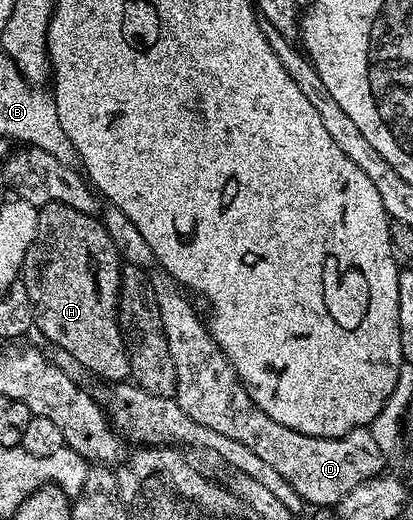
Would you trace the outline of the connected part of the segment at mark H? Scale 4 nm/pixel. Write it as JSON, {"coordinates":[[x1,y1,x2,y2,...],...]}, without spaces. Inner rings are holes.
{"coordinates":[[47,203,38,206,39,223,37,235,29,247,29,251,23,260,21,280,27,289,29,299,33,303,35,312,36,330,40,329,54,344,53,346,64,349,72,357,83,371,88,374,96,373,104,377,110,383,123,383,131,376,131,364,127,358,127,349,123,343,123,334,119,328,118,305,119,291,114,284,107,281,98,281,95,275,101,277,118,278,121,273,121,258,113,239,109,239,109,228,102,225,98,216,81,211,73,211,65,203],[92,247,105,249,105,256,101,262,94,265,91,257]]}

